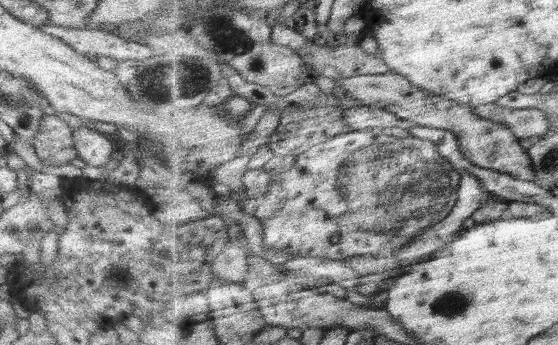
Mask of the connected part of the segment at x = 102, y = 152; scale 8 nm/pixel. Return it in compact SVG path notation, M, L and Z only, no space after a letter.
M78 126L72 130L77 156L91 167L106 167L113 155L111 137L96 130Z

